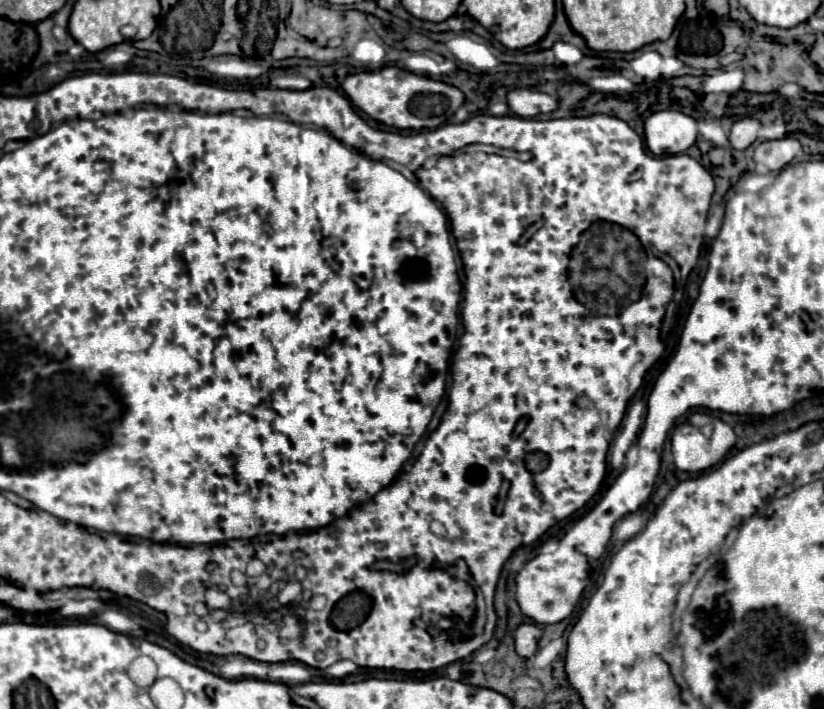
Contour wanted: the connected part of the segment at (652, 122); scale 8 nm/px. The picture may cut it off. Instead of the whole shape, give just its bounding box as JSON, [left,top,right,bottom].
[645,111,697,155]

